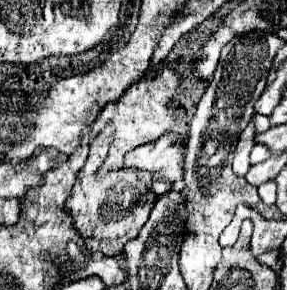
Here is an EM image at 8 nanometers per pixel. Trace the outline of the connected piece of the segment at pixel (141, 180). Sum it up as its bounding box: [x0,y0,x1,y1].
[66,125,154,257]

